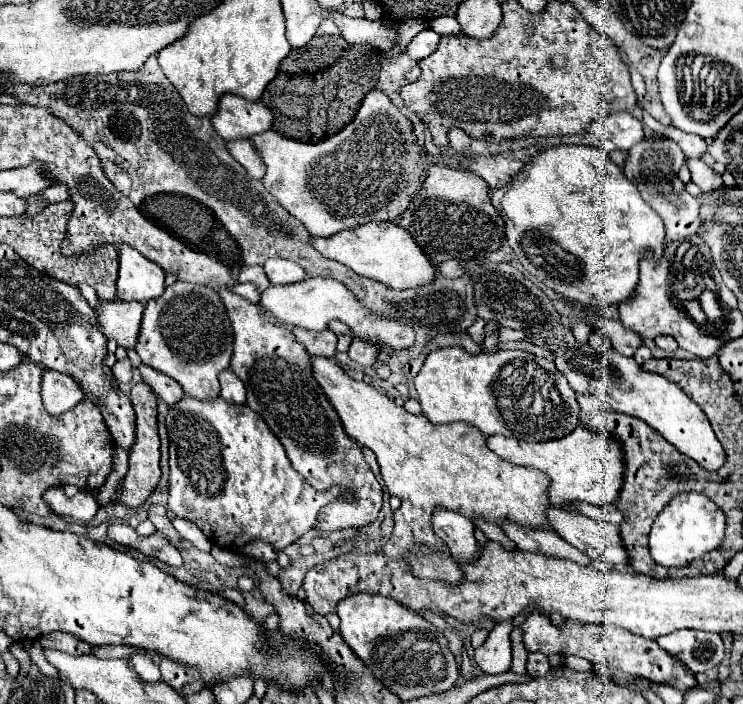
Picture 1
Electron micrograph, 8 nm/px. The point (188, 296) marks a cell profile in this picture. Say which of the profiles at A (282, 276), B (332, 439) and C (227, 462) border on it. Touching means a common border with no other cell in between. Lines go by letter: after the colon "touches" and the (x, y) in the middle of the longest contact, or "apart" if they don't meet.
A: apart
B: touches (229, 322)
C: touches (200, 398)

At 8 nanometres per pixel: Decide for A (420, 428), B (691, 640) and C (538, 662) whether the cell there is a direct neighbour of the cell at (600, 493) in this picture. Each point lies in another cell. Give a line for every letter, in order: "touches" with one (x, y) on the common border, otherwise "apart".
A: touches (521, 466)
B: apart
C: apart

